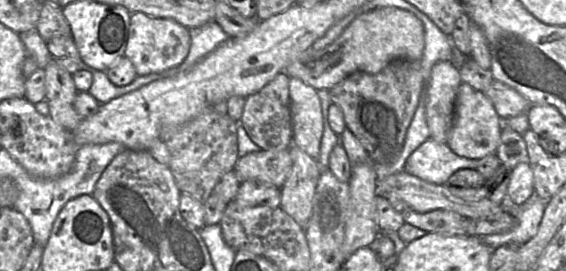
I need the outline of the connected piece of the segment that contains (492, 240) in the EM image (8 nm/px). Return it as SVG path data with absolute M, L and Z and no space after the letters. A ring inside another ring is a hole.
M533 195L520 206L511 206L509 212L517 224L506 233L481 237L482 241L493 249L502 245L519 247L528 242L538 231L548 200Z

